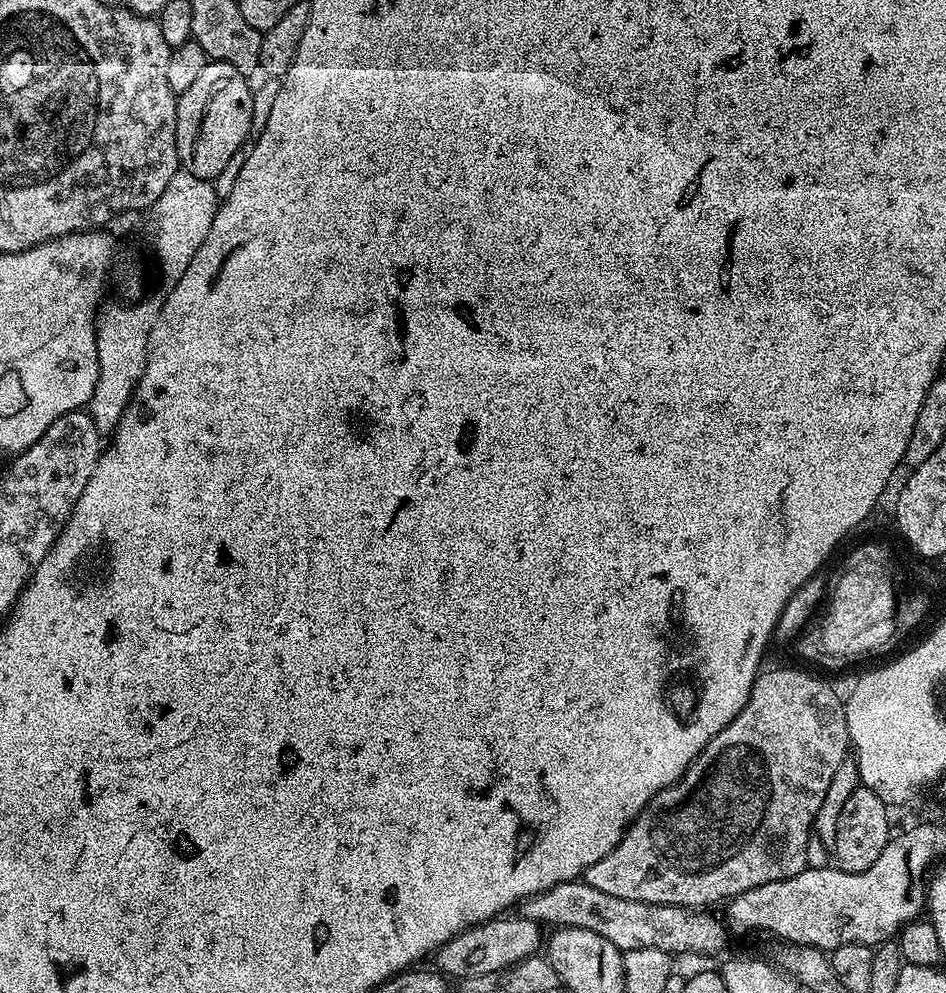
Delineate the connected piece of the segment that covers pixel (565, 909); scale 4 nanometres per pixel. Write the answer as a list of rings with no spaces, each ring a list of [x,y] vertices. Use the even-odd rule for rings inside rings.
[[[579,879],[567,880],[520,901],[518,912],[538,925],[594,930],[594,934],[602,934],[602,938],[614,942],[614,946],[618,946],[623,953],[639,948],[657,948],[669,954],[701,952],[704,956],[712,956],[723,950],[729,936],[725,925],[721,921],[720,925],[711,916],[711,911],[683,908],[677,904],[647,904],[614,898],[614,894],[602,894],[602,890],[594,890],[594,886]]]

